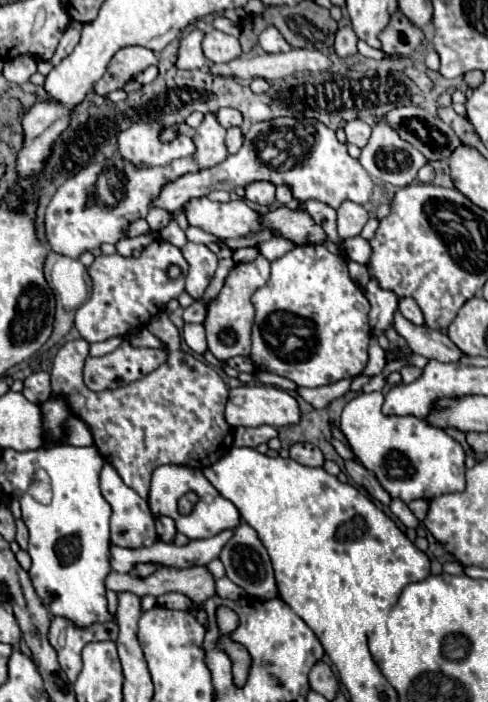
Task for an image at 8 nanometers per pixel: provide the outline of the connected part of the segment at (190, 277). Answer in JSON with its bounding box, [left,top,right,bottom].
[182,243,218,299]

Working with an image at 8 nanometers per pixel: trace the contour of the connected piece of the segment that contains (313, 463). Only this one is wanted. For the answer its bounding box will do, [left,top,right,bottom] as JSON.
[290,443,324,467]

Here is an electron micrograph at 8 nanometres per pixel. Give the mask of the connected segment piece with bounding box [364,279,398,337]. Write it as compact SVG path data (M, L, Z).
M370 279L370 283L364 287L364 295L372 305L370 325L372 325L372 333L378 337L392 327L392 315L398 309L398 297L392 291L380 289L374 279Z

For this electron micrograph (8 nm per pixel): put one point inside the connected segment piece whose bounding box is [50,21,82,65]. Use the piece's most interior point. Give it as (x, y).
(70, 39)

